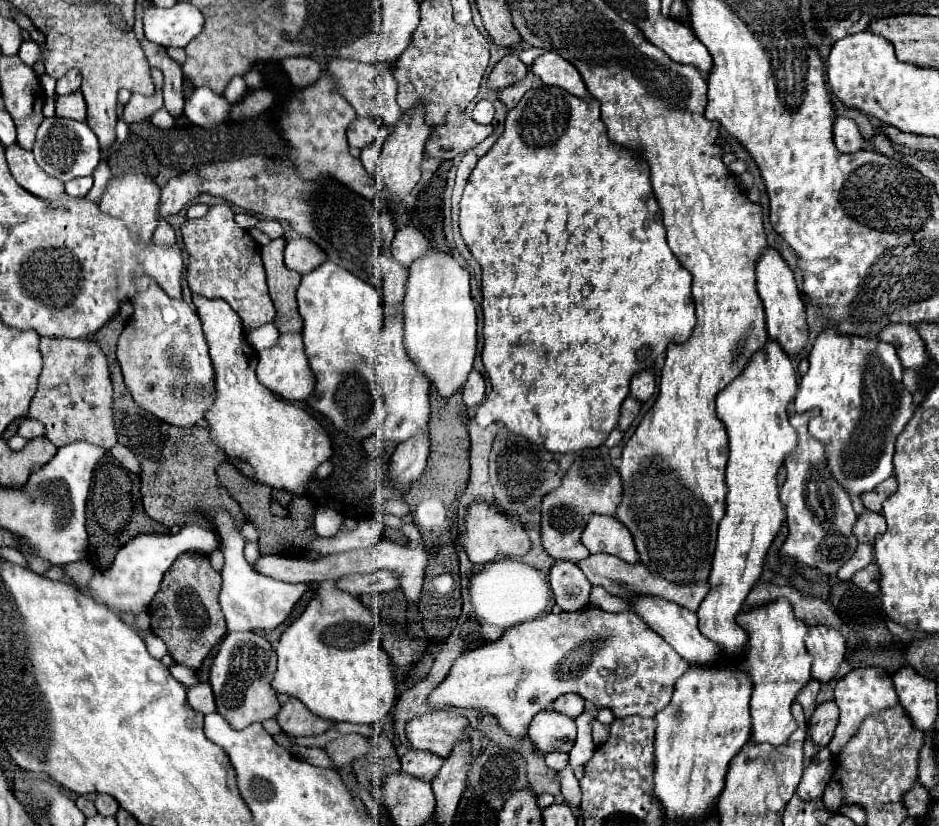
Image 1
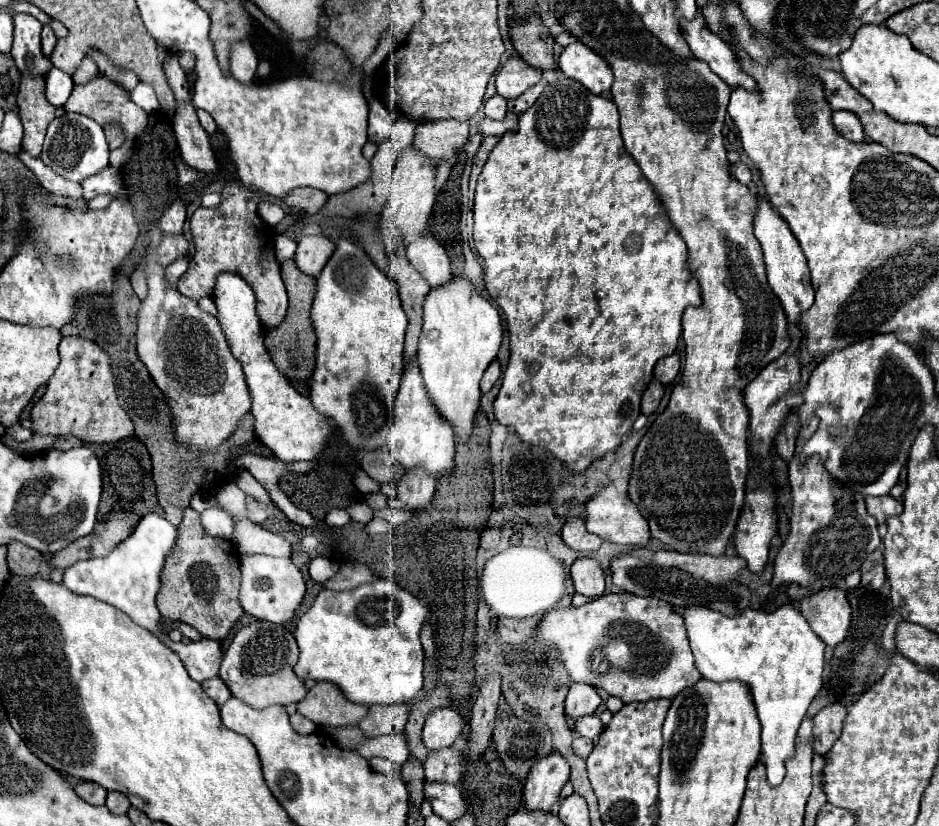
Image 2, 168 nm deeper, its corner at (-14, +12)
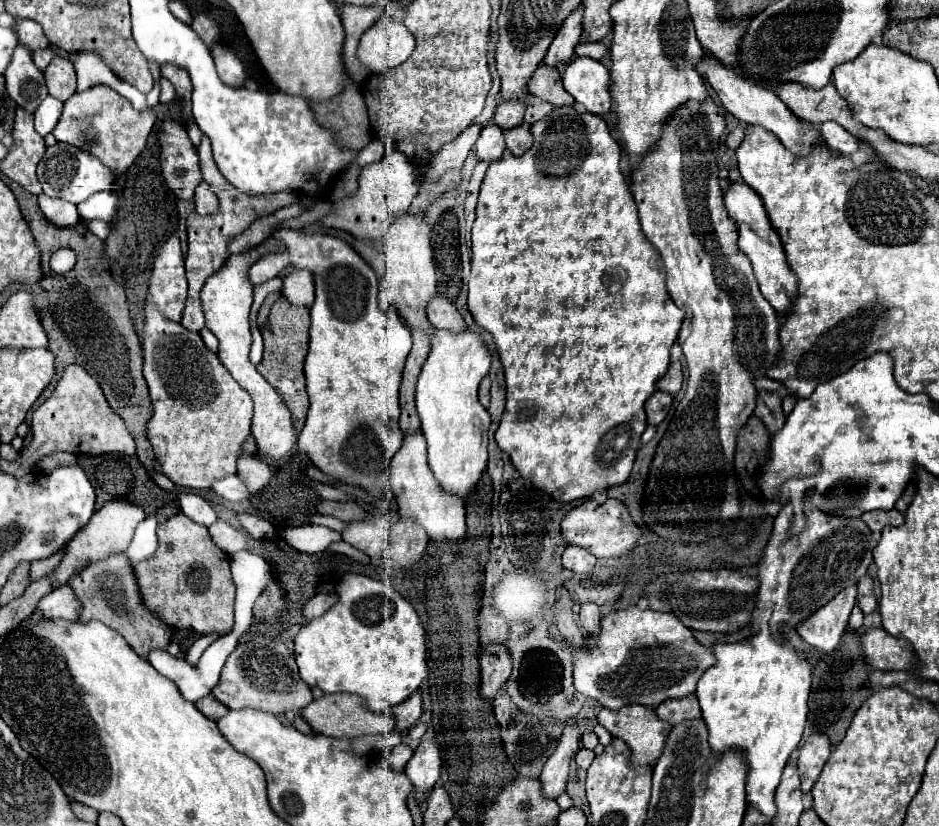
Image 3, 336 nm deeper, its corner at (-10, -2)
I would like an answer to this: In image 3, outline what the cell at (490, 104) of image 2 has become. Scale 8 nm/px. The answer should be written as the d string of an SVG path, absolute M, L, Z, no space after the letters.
M496 124L484 126L484 130L476 142L476 158L486 160L486 162L496 162L496 160L500 160L504 150L506 150L506 144L504 144L502 130Z

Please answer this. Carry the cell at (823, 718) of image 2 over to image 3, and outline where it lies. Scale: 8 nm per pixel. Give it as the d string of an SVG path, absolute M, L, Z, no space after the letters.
M812 734L804 746L798 750L798 774L802 780L802 792L808 794L818 780L826 760L830 756L830 740L824 734Z

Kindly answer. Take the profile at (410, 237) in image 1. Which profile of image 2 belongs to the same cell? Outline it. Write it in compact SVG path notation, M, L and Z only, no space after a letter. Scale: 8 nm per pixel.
M420 236L406 246L410 264L430 282L430 286L440 286L452 278L450 260L440 242L432 236Z

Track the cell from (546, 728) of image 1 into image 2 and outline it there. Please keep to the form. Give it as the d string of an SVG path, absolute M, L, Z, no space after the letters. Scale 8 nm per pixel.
M592 714L592 716L582 716L580 720L576 720L574 722L574 728L572 728L572 732L574 734L580 734L580 736L584 736L584 738L598 738L598 734L604 730L604 724L600 722L600 718L596 716L596 714Z

